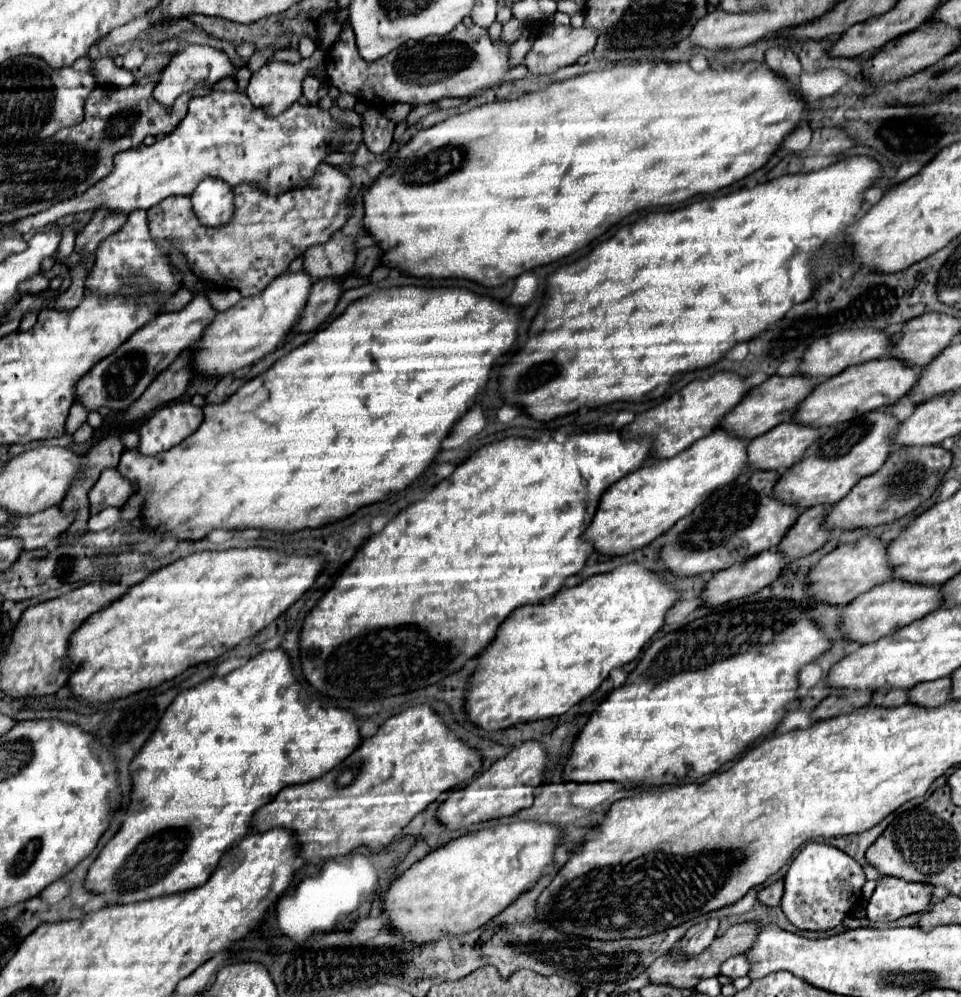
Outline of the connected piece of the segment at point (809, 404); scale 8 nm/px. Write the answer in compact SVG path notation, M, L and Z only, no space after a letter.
M886 357L886 359L874 359L866 361L862 365L854 365L844 369L840 375L834 375L820 383L816 391L812 391L800 409L794 415L796 423L812 425L812 427L830 427L834 423L844 423L856 415L864 415L870 411L876 411L880 407L894 405L902 397L906 397L912 387L918 383L922 375L922 367L910 367L898 357Z

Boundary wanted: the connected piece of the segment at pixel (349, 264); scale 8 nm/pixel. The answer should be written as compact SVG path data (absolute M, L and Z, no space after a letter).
M334 235L328 243L314 245L304 253L304 269L314 279L342 277L354 269L356 241L348 235Z

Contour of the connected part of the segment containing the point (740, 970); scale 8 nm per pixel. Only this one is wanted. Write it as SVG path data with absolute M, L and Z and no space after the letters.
M736 955L730 957L728 961L722 963L720 967L720 975L728 977L728 979L736 979L736 977L744 977L748 973L748 961L744 955Z

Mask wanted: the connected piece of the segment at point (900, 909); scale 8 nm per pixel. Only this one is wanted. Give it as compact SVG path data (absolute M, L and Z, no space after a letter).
M882 877L868 901L868 919L896 921L904 915L926 911L932 889L934 887L928 883L908 883L898 877Z

